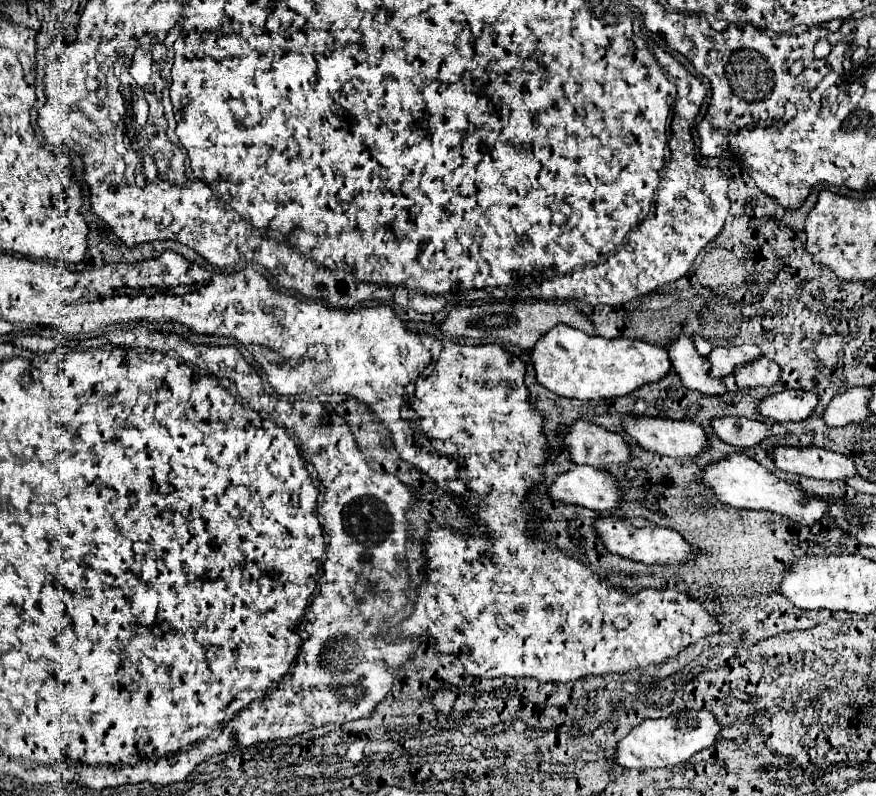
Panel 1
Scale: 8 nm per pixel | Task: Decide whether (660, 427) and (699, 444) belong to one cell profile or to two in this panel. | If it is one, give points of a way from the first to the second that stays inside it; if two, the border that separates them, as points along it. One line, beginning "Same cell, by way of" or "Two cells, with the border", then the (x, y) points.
Same cell, by way of (678, 436)

